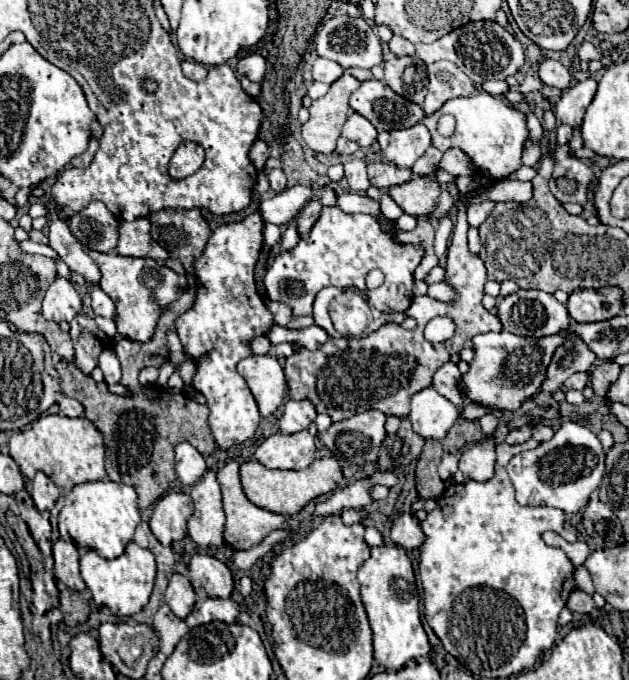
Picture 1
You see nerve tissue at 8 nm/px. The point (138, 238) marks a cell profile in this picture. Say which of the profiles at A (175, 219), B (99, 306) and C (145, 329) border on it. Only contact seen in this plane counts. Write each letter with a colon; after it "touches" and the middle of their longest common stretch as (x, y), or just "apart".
A: touches (154, 239)
B: apart
C: touches (139, 257)

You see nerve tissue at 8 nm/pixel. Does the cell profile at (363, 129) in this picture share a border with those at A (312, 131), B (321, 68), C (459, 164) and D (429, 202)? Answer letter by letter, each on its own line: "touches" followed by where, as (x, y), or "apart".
A: touches (342, 126)
B: apart
C: apart
D: apart

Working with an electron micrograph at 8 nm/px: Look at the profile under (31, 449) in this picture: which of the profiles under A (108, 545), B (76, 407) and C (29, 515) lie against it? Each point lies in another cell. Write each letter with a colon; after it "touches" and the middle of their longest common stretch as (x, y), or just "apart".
A: touches (84, 481)
B: touches (70, 417)
C: apart

